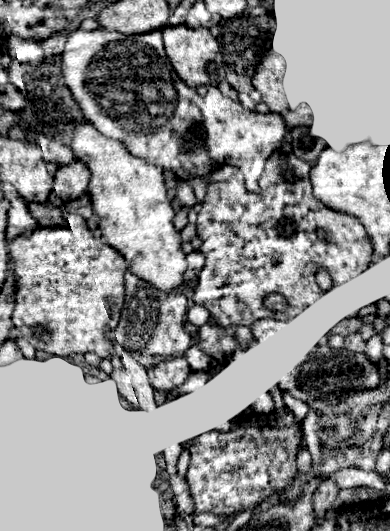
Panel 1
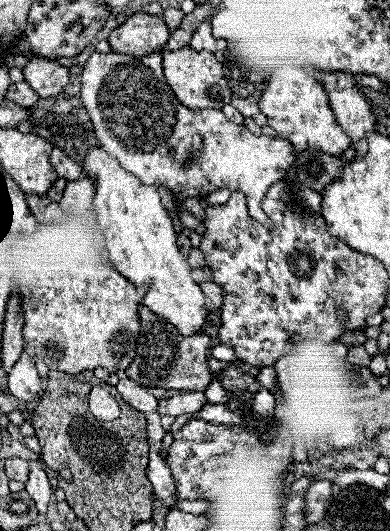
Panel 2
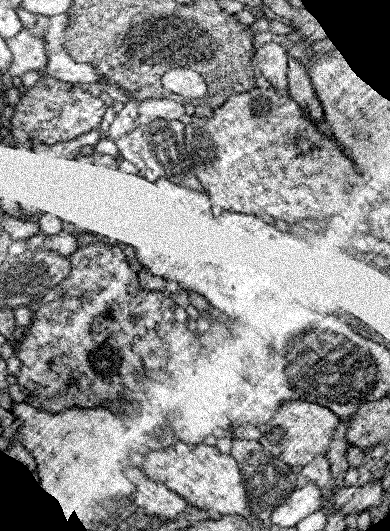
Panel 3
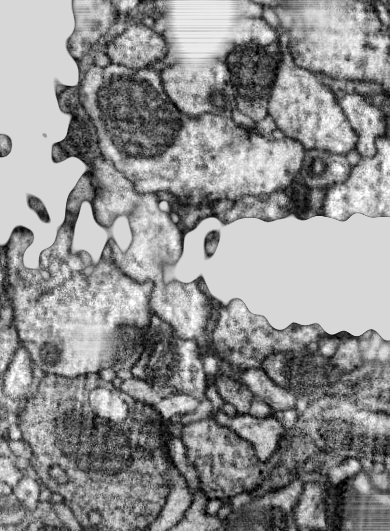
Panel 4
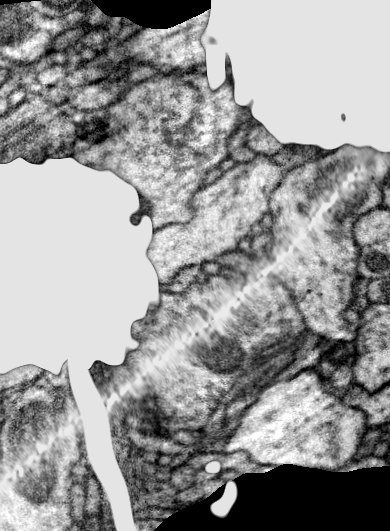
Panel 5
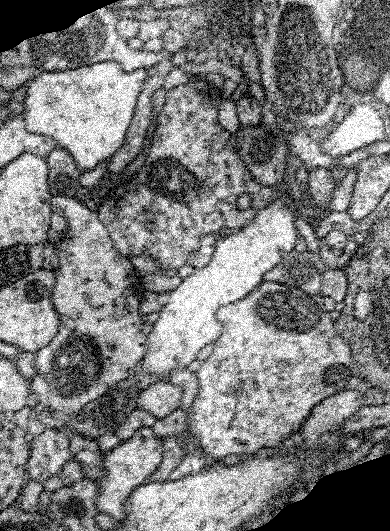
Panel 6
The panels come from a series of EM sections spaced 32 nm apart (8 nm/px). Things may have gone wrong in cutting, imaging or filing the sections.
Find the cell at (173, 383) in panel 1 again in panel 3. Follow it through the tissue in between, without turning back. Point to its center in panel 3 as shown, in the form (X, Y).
(125, 118)

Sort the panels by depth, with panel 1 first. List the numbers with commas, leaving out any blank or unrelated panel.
1, 2, 3, 4, 5, 6

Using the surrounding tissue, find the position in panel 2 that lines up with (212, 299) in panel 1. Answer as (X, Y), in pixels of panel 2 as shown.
(238, 337)

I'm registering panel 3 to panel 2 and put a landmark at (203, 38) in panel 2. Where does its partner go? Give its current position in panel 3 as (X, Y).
(320, 468)

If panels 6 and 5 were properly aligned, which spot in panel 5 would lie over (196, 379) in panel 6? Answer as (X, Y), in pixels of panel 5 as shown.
(230, 151)

